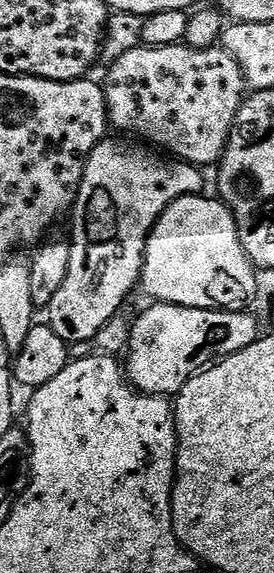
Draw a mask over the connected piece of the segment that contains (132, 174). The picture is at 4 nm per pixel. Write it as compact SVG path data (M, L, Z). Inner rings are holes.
M104 138L98 143L86 161L81 185L69 215L71 235L68 240L68 272L64 284L57 289L56 296L45 309L47 325L69 345L91 340L98 329L118 316L124 298L134 286L138 286L142 278L147 238L163 210L182 196L202 194L206 190L206 174L196 164L176 159L163 161L141 147L111 138Z

